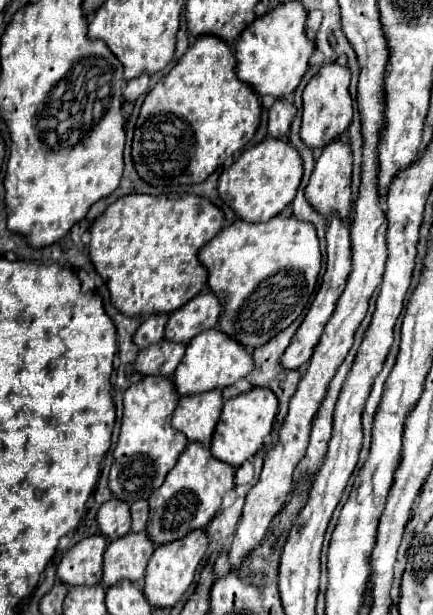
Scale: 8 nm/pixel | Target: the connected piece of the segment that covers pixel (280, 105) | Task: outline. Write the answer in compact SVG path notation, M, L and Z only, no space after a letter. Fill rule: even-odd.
M276 100L268 112L268 134L272 138L284 140L290 130L294 114L296 114L294 104L288 104L286 100Z

